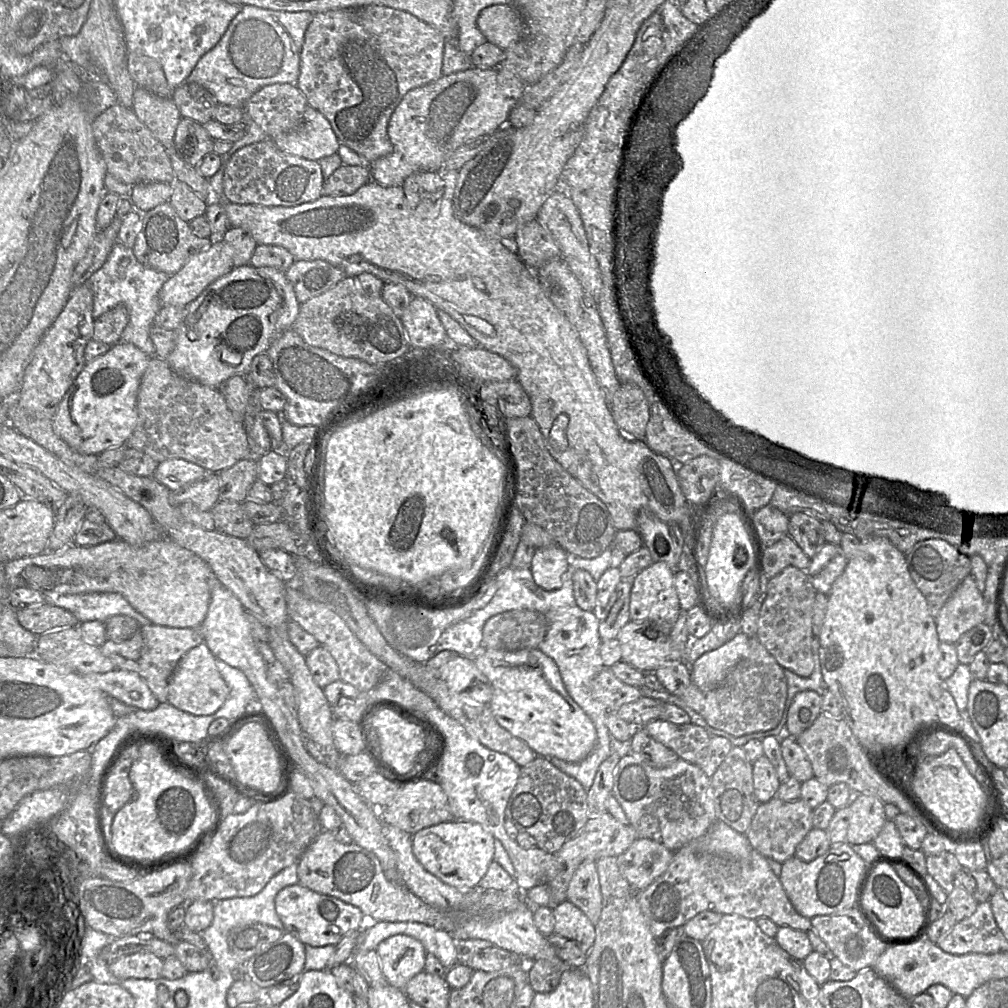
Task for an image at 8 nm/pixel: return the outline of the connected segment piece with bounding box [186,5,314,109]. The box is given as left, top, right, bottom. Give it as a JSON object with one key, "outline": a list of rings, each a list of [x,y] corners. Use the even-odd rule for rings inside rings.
{"outline":[[[242,6],[218,43],[198,60],[186,81],[207,89],[218,104],[241,109],[264,86],[277,83],[296,85],[304,36],[313,15],[309,11],[285,12]]]}

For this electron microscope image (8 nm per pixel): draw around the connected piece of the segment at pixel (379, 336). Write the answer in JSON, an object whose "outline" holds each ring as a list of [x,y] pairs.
{"outline":[[[345,277],[328,291],[302,303],[292,329],[311,346],[328,350],[339,356],[357,358],[370,364],[402,359],[412,351],[401,318],[381,296],[366,295],[358,287],[355,277]]]}

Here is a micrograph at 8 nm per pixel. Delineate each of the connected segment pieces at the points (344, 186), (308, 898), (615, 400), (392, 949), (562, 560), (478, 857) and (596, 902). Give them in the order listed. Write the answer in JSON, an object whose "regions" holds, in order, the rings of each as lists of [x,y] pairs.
{"regions":[[[[342,165],[324,182],[322,194],[326,196],[351,195],[369,182],[370,179],[368,165]]],[[[296,883],[280,890],[275,897],[275,909],[286,933],[304,945],[322,947],[336,945],[350,932],[361,931],[368,923],[363,912],[334,896],[315,892]]],[[[620,383],[612,396],[611,412],[617,427],[627,440],[644,441],[650,408],[639,387]]],[[[398,934],[391,936],[376,948],[385,981],[403,989],[408,981],[424,970],[427,951],[417,939]]],[[[558,544],[536,549],[531,572],[536,584],[545,591],[559,590],[570,565],[570,555]]],[[[467,821],[443,822],[412,835],[412,851],[419,863],[442,882],[460,890],[477,889],[495,853],[495,838],[480,824]]],[[[585,860],[577,868],[567,890],[567,900],[597,925],[602,911],[602,894],[595,860]]]]}

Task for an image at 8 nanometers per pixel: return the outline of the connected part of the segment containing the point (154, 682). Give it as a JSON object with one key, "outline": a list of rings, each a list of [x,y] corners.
{"outline":[[[150,623],[141,628],[133,637],[123,642],[107,640],[100,651],[110,659],[116,669],[138,674],[148,685],[160,703],[168,702],[168,686],[180,659],[191,649],[204,642],[199,629],[172,628]]]}

